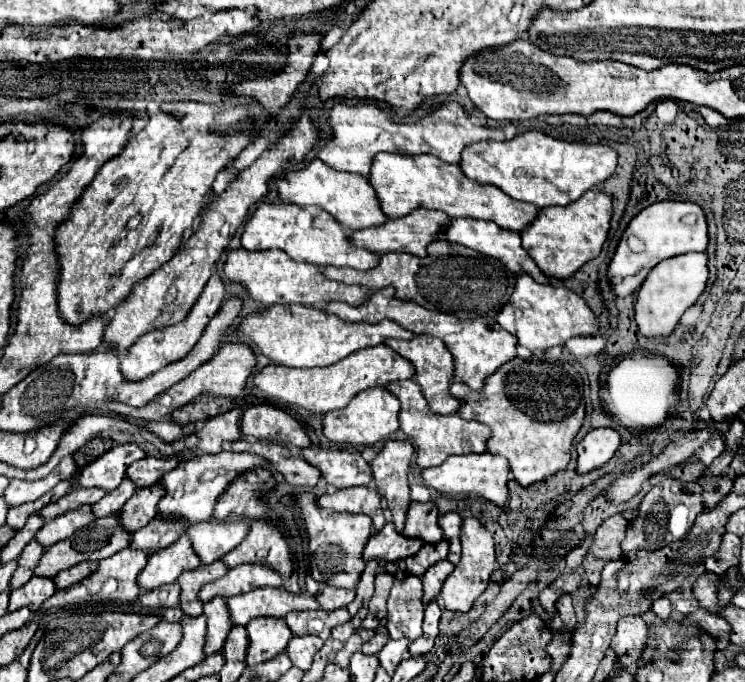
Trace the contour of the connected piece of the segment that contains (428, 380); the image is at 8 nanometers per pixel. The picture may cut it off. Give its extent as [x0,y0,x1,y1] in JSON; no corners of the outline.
[383,336,459,414]

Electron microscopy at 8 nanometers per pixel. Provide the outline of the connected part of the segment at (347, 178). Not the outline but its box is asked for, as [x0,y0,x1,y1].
[277,158,387,230]

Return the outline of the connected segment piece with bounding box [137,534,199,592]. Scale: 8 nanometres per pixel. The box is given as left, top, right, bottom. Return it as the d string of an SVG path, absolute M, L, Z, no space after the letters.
M183 534L171 546L149 556L149 562L139 574L137 584L143 592L147 592L151 588L159 588L163 584L175 582L177 576L181 576L187 570L195 570L197 566L199 566L199 558L195 558L189 536Z

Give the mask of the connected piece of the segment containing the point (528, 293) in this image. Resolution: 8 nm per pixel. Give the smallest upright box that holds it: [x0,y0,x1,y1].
[497,274,599,350]

